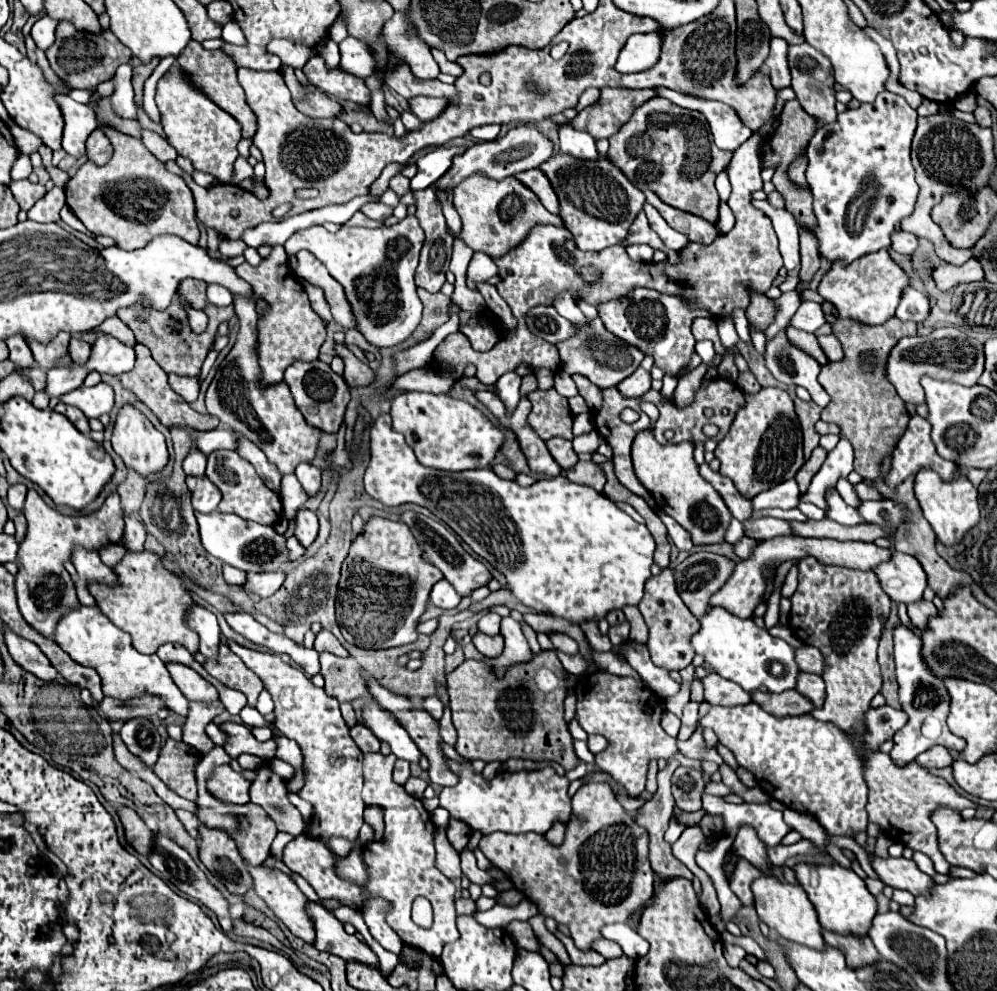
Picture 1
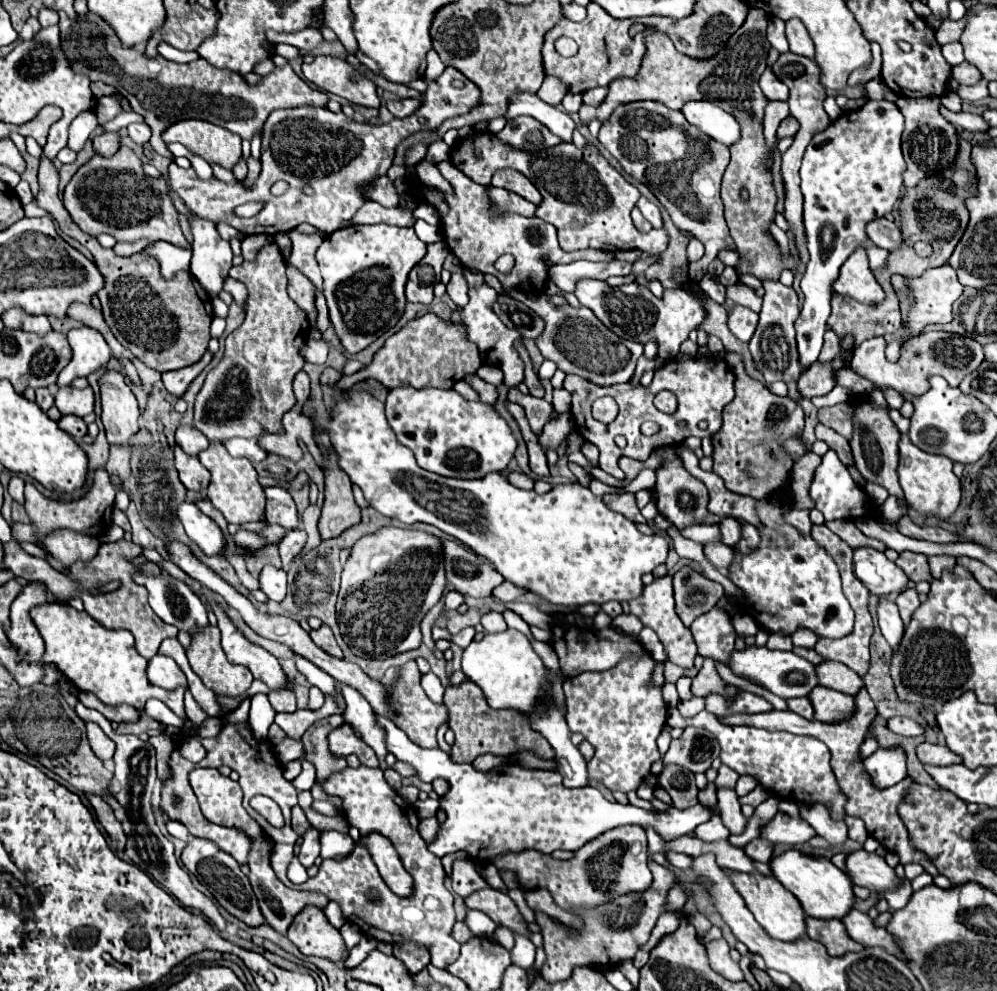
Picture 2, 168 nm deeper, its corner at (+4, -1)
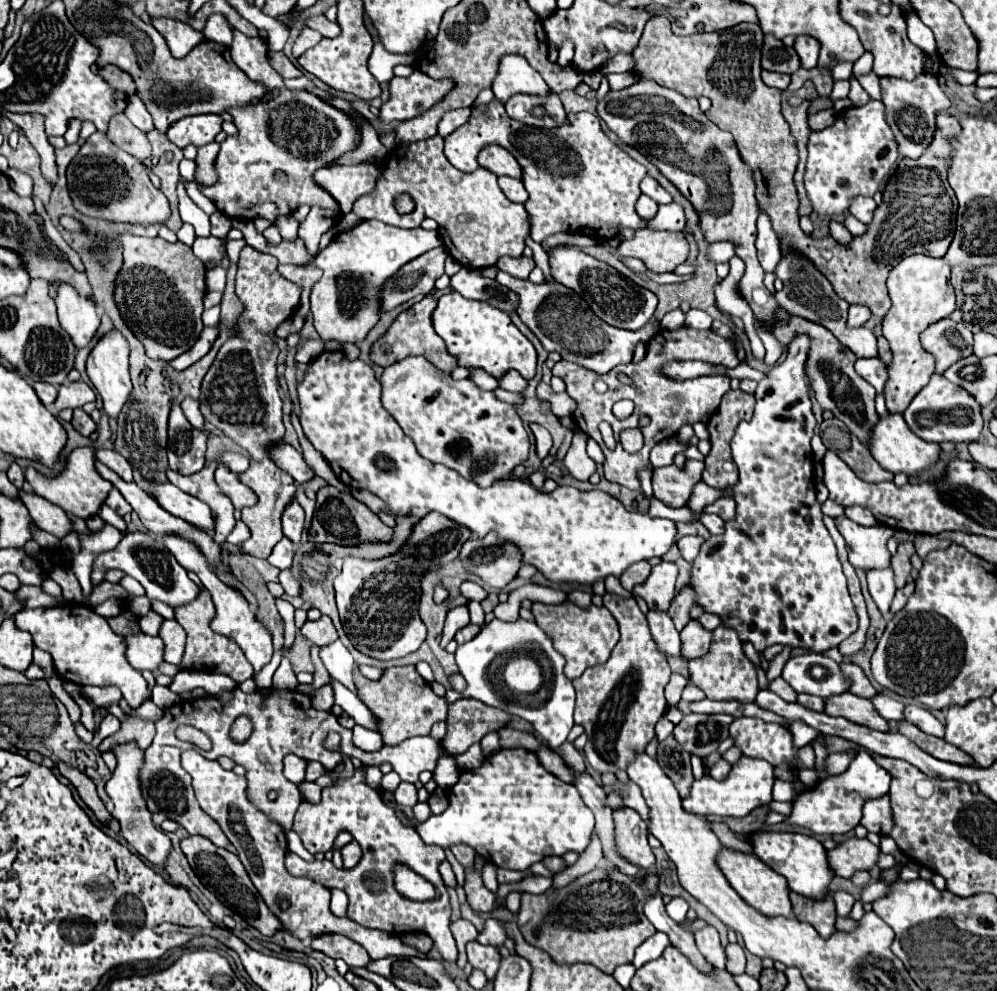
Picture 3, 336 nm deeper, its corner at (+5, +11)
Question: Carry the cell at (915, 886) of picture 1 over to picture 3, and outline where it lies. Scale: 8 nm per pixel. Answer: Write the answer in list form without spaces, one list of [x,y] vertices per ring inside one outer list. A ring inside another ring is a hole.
[[[847,838],[827,852],[827,862],[835,876],[851,878],[857,870],[869,870],[875,866],[879,856],[879,846],[871,844],[867,838]]]

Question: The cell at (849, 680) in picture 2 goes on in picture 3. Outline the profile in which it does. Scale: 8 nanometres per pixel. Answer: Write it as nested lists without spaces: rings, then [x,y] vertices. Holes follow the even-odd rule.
[[[843,662],[843,674],[847,674],[847,678],[851,678],[851,692],[855,692],[861,698],[873,698],[877,694],[877,690],[871,686],[871,682],[867,680],[867,676],[863,674],[863,670],[853,664],[853,662]]]

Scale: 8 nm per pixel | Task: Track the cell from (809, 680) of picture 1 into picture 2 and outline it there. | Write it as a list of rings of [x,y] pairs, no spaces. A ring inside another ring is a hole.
[[[816,686],[808,694],[814,706],[814,718],[820,722],[832,722],[832,718],[844,718],[848,710],[852,710],[852,696],[830,690],[826,686]]]

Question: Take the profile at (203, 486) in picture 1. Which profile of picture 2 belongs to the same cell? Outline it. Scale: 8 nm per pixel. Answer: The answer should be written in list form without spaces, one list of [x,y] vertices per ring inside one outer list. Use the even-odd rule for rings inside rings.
[[[176,446],[176,470],[180,474],[182,484],[192,490],[192,492],[206,492],[208,488],[208,470],[200,464],[198,458],[192,458],[188,454],[184,454],[180,450],[180,446]]]

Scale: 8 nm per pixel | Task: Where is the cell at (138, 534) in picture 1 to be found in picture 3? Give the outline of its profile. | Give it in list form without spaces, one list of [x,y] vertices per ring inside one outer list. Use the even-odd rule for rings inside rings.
[[[111,488],[111,492],[109,492],[109,496],[107,496],[105,504],[107,504],[109,508],[113,508],[113,510],[115,510],[117,514],[121,514],[121,516],[125,516],[125,514],[129,514],[129,512],[131,512],[131,506],[127,506],[125,498],[123,498],[115,488]]]

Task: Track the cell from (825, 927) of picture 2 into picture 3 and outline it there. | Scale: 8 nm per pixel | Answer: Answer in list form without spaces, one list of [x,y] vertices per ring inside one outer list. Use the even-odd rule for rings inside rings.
[[[791,892],[789,898],[793,902],[795,918],[799,918],[801,922],[809,922],[823,938],[829,938],[835,932],[837,914],[835,914],[833,898],[829,894],[821,900],[813,900]]]

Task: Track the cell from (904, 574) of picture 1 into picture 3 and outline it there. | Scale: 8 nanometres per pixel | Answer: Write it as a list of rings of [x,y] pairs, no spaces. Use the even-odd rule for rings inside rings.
[[[847,516],[835,520],[839,532],[843,534],[849,550],[849,562],[853,568],[873,570],[889,566],[891,554],[887,550],[887,540],[893,536],[893,530],[883,524],[875,526],[861,526]]]

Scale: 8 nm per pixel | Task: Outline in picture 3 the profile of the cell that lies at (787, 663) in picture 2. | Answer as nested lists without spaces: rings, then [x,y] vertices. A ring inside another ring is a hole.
[[[821,654],[793,656],[785,664],[781,676],[797,694],[813,694],[823,700],[849,692],[851,686],[839,664],[831,658],[821,658]]]

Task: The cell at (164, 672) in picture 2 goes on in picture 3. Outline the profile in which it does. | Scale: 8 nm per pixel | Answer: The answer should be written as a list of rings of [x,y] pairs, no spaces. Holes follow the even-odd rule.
[[[145,632],[127,634],[125,638],[125,656],[135,670],[151,670],[163,662],[163,640],[159,636],[149,636]]]

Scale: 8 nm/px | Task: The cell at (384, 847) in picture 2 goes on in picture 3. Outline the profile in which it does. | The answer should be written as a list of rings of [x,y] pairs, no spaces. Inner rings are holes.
[[[407,866],[395,868],[395,888],[409,900],[433,900],[437,896],[435,888],[413,870],[407,870]]]

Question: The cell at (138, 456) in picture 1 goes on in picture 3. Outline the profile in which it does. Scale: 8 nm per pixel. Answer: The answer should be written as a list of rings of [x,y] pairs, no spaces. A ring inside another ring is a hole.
[[[111,330],[107,332],[91,350],[89,360],[87,360],[87,374],[93,382],[93,386],[97,388],[97,392],[103,398],[103,410],[107,412],[107,416],[115,418],[119,414],[119,410],[123,408],[123,404],[127,402],[129,394],[131,394],[131,380],[129,380],[129,344],[125,340],[123,334],[119,334],[119,330]]]

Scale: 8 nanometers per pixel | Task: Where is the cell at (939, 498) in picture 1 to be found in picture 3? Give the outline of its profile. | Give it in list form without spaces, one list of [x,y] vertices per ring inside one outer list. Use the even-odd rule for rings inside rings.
[[[887,414],[887,416],[879,416],[877,424],[871,430],[871,438],[867,442],[873,458],[887,470],[891,472],[907,472],[909,476],[917,474],[921,468],[935,464],[939,458],[939,444],[933,442],[925,442],[919,436],[915,436],[909,428],[907,422],[903,420],[903,414]]]

